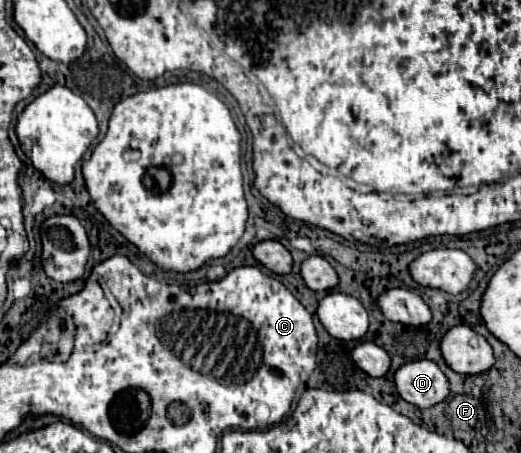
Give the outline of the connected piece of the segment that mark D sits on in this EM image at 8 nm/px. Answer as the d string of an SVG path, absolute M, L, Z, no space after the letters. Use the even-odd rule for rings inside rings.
M413 360L395 374L395 384L403 400L417 408L431 408L449 396L449 380L433 360Z

